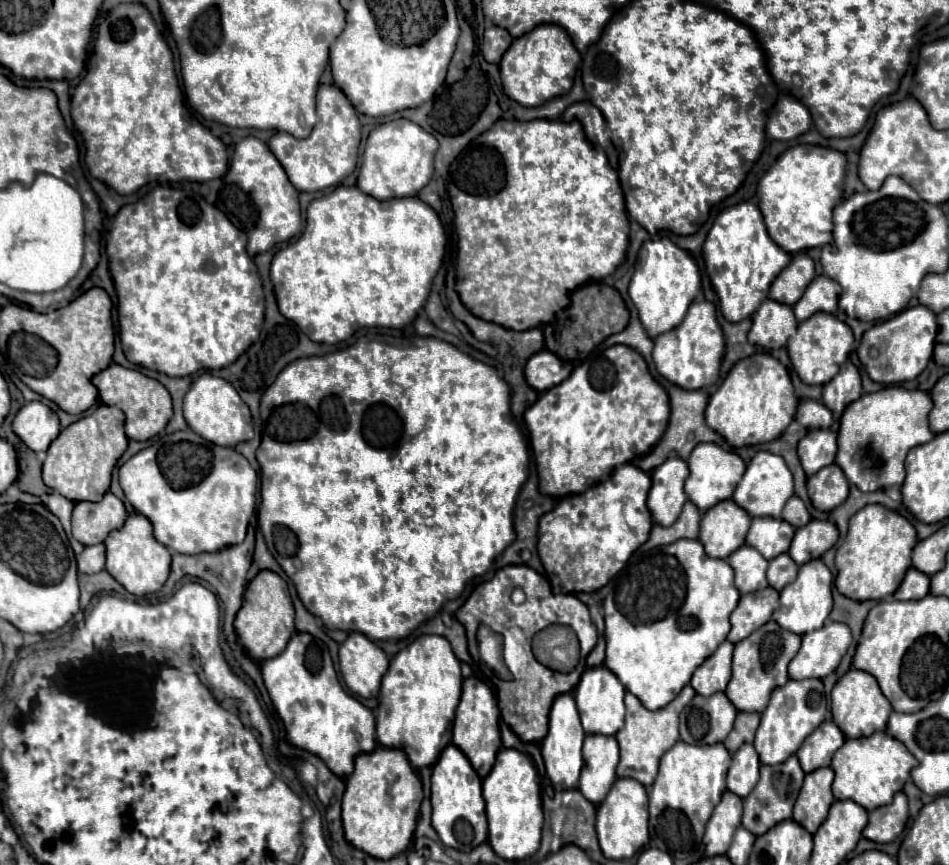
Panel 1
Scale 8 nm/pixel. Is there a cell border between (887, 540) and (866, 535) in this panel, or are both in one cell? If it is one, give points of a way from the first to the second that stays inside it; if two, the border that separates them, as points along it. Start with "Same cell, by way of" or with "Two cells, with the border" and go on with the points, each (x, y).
Same cell, by way of (887, 545)

